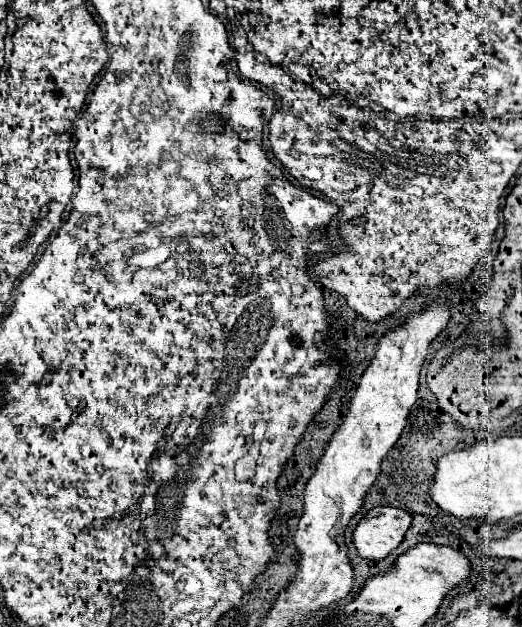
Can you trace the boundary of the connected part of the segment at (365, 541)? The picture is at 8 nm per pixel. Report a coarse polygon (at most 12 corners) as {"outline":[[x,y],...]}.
{"outline":[[376,507],[354,529],[362,557],[382,561],[412,515]]}

